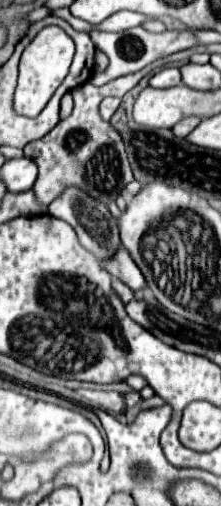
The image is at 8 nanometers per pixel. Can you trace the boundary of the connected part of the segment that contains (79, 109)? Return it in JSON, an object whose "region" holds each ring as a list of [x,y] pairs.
{"region":[[[185,50],[185,52],[173,54],[173,56],[155,60],[151,66],[145,66],[137,74],[121,76],[121,78],[117,78],[117,80],[113,80],[101,88],[95,88],[89,82],[85,82],[83,86],[77,86],[73,90],[75,106],[73,106],[71,116],[61,120],[47,136],[29,142],[23,150],[25,156],[33,158],[39,166],[39,176],[37,176],[35,186],[33,186],[35,198],[41,204],[49,206],[63,192],[65,186],[73,184],[73,186],[79,186],[81,190],[89,192],[93,198],[97,198],[105,204],[109,200],[115,200],[121,194],[121,190],[133,180],[133,172],[131,172],[131,166],[127,160],[127,152],[125,152],[121,134],[115,128],[111,128],[111,124],[109,124],[109,128],[105,128],[105,120],[99,114],[99,102],[105,96],[123,96],[151,70],[161,68],[161,66],[171,64],[171,62],[177,62],[177,60],[183,60],[183,58],[189,58],[189,56],[191,54],[187,54],[187,50]]]}

